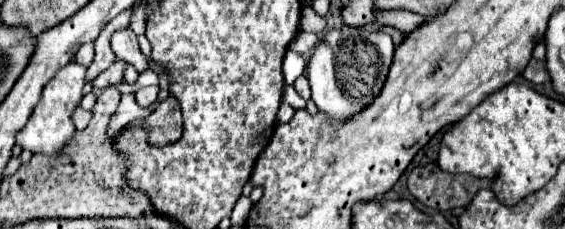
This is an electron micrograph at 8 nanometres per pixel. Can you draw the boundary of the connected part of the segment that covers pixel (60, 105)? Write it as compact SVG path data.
M70 62L64 68L60 68L54 78L44 86L42 96L38 100L38 104L34 106L34 112L30 116L30 120L26 122L26 126L16 134L16 142L30 150L30 152L44 152L48 156L60 156L64 142L68 142L68 138L72 138L74 124L72 124L72 112L76 110L76 106L82 100L82 88L84 88L84 74L86 68Z

